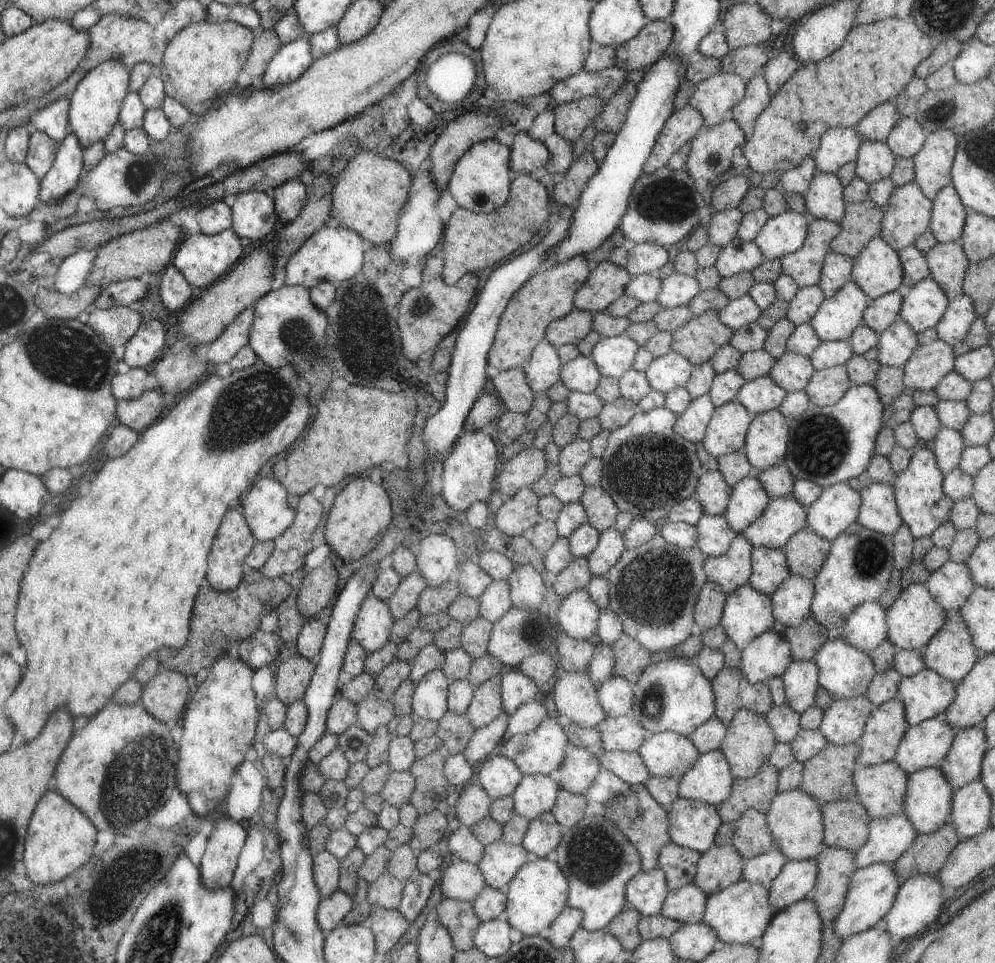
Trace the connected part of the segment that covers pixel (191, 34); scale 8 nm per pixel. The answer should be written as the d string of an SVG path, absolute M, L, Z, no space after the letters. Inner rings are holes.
M231 21L194 22L171 37L155 74L161 78L165 92L160 109L173 130L183 124L187 128L192 115L202 115L213 102L227 94L247 60L253 37L254 32Z

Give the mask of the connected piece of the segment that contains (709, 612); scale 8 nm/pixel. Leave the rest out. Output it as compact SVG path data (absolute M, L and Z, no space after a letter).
M705 581L697 593L693 610L693 622L700 630L709 630L719 625L726 595L717 584Z

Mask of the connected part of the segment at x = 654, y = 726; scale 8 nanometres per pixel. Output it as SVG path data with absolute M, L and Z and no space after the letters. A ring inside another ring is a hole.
M668 658L650 662L633 684L629 715L649 732L673 731L688 737L697 726L713 717L710 681L699 672L692 659Z

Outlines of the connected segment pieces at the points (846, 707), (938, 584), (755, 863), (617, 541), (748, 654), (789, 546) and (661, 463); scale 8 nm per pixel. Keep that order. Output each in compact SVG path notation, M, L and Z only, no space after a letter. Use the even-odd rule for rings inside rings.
M865 695L833 699L823 711L819 732L828 743L844 745L853 743L863 732L867 717L872 711L872 704Z
M947 561L929 574L924 585L935 602L946 611L957 610L975 584L965 563Z
M773 846L763 854L744 859L740 879L768 887L786 861L785 856L779 852L779 848Z
M607 529L599 533L597 546L585 556L591 576L604 576L619 560L624 549L623 536L615 529Z
M767 630L741 648L738 669L749 684L781 676L791 662L789 645L781 634Z
M805 528L795 532L780 548L791 575L809 581L815 578L830 549L830 541Z
M657 407L647 412L635 413L615 430L610 431L605 448L599 460L602 462L601 478L598 485L612 498L621 512L630 512L634 518L647 518L651 522L663 518L671 506L689 497L695 488L697 478L706 470L701 468L694 444L683 440L673 432L677 415L666 408Z

